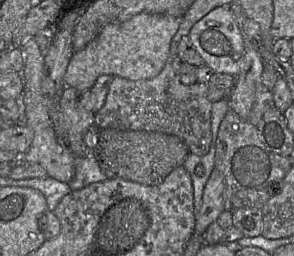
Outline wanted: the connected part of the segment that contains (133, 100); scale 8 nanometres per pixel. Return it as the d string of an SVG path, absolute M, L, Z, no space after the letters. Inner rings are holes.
M168 59L162 71L152 79L111 77L106 101L95 113L94 126L99 130L113 128L175 135L185 142L189 153L202 156L209 151L212 141L211 112L208 84L198 81L191 85L182 84L179 69Z

